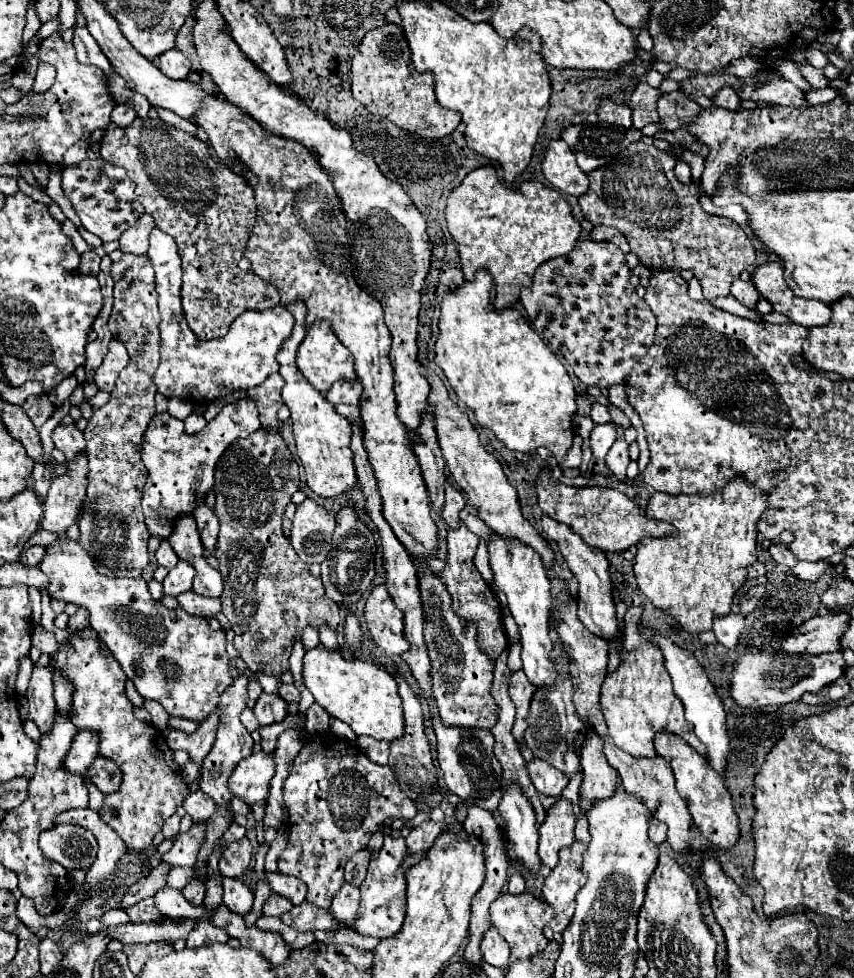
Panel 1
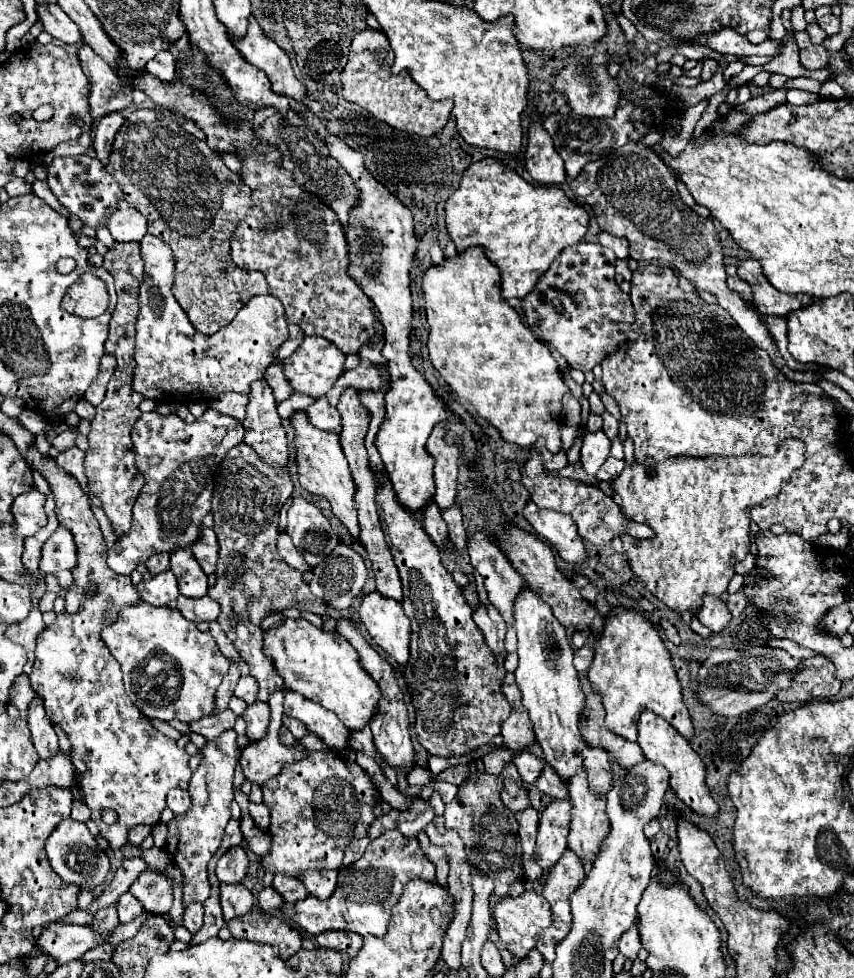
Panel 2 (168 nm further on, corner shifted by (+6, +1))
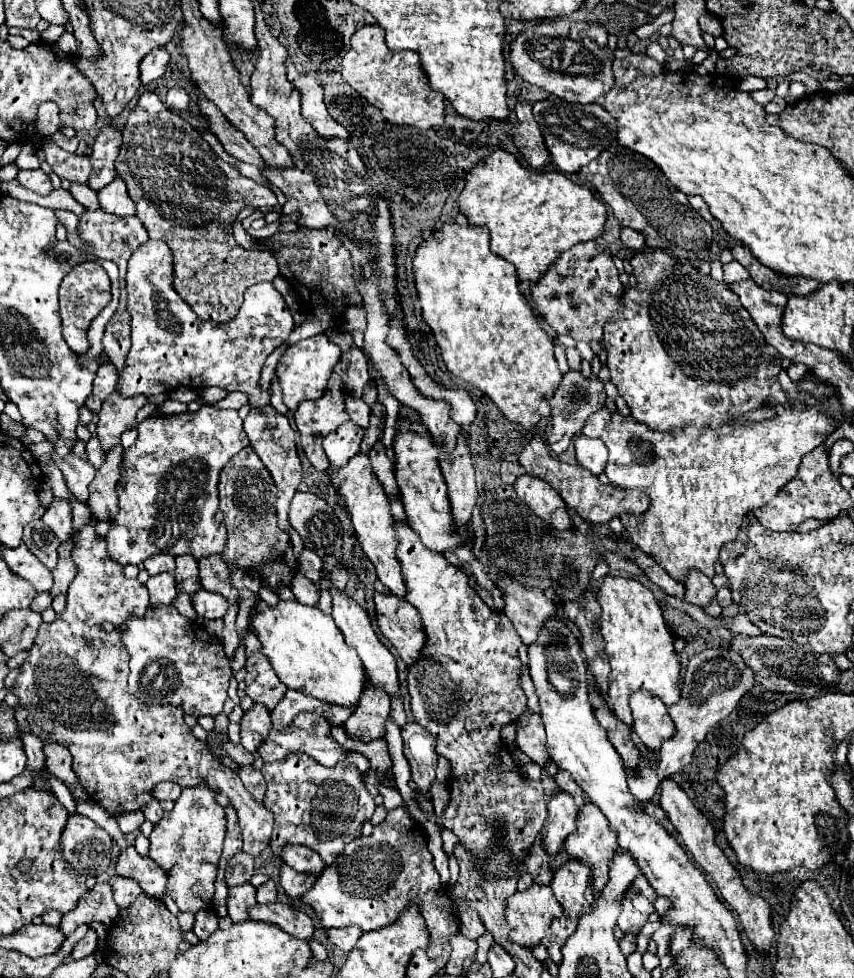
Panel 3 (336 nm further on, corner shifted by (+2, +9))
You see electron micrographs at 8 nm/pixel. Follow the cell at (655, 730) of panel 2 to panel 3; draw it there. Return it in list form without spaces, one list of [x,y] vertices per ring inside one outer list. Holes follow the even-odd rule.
[[[635,691],[629,699],[629,707],[635,721],[633,731],[647,747],[659,749],[663,739],[671,739],[671,735],[675,735],[675,723],[657,695],[649,691]]]

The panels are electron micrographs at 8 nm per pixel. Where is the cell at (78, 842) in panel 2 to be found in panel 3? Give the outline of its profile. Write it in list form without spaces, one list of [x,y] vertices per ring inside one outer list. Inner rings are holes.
[[[71,815],[67,819],[67,827],[61,835],[63,855],[79,871],[87,877],[101,877],[111,867],[111,837],[89,817]]]

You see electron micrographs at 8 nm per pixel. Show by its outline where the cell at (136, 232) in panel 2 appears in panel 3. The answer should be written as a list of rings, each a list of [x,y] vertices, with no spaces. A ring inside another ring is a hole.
[[[115,177],[107,187],[103,187],[103,191],[99,191],[99,203],[101,209],[111,215],[119,215],[119,217],[137,215],[135,203],[127,195],[127,187],[119,177]]]

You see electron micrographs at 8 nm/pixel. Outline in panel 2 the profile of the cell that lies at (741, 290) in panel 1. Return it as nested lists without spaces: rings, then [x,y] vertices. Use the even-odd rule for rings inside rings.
[[[729,277],[729,279],[727,279],[727,285],[729,285],[729,289],[739,291],[745,299],[751,299],[751,287],[749,287],[743,279],[739,279],[739,277]]]

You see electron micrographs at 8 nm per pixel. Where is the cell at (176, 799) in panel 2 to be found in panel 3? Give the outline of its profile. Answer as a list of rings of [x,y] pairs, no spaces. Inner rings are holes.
[[[167,781],[167,783],[159,783],[159,785],[155,785],[153,795],[155,795],[155,799],[159,799],[159,801],[161,801],[161,799],[165,799],[165,801],[177,801],[179,795],[181,795],[181,789],[179,789],[177,783]]]

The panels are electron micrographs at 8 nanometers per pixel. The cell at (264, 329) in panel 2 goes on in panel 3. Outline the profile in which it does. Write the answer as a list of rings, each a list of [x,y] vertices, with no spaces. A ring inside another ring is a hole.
[[[149,239],[143,243],[129,259],[127,269],[127,309],[131,313],[131,351],[127,355],[127,367],[119,377],[119,391],[127,397],[131,395],[157,395],[173,393],[177,387],[221,387],[225,391],[243,391],[249,395],[251,407],[263,407],[269,403],[269,393],[261,391],[259,375],[265,359],[287,341],[289,333],[295,329],[293,317],[283,295],[273,287],[273,283],[255,283],[245,291],[245,301],[235,319],[219,325],[201,321],[191,307],[173,289],[173,255],[165,241]]]

